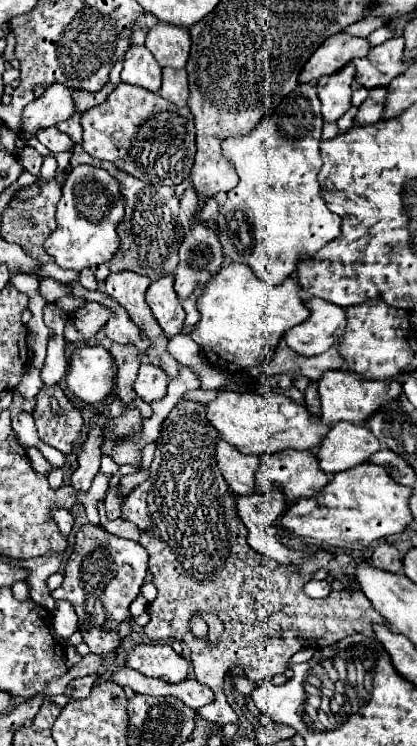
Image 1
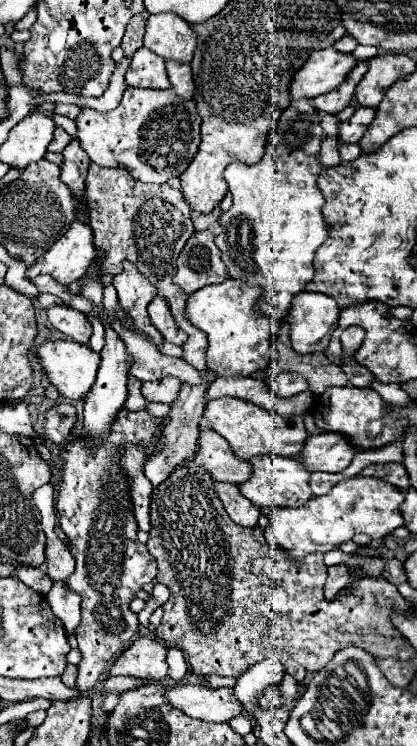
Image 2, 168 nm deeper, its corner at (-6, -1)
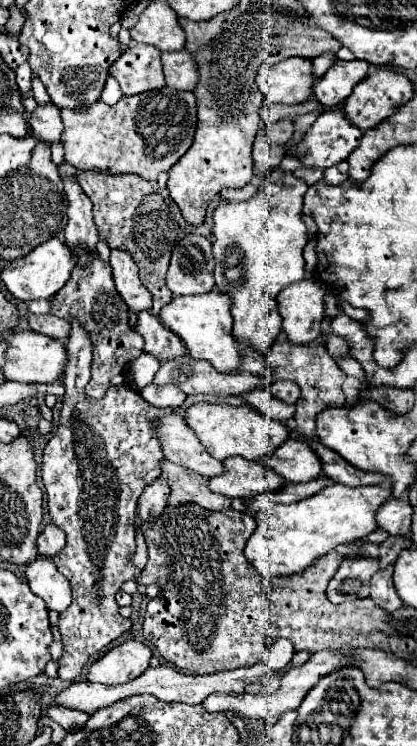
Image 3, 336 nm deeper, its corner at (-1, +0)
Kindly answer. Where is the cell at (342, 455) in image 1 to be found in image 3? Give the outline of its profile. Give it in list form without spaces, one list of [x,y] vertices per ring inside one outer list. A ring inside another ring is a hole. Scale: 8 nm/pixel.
[[[289,438],[273,454],[267,456],[265,466],[287,482],[309,482],[323,472],[321,458],[301,438]]]

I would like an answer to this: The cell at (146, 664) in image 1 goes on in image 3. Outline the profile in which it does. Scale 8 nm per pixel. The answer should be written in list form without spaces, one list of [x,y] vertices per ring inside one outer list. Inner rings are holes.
[[[127,640],[113,650],[109,650],[103,658],[91,664],[87,680],[101,682],[101,684],[123,684],[137,674],[143,674],[149,668],[153,652],[149,646],[137,640]]]

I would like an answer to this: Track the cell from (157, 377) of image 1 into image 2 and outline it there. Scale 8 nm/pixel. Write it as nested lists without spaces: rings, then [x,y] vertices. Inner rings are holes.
[[[164,377],[162,381],[148,381],[142,383],[142,395],[150,403],[166,403],[172,405],[178,399],[182,383],[174,377]]]

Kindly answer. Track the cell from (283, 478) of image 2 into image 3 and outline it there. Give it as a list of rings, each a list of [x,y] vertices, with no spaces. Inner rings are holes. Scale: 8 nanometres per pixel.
[[[229,458],[225,460],[225,474],[209,478],[209,488],[217,494],[229,498],[255,498],[265,492],[279,492],[285,480],[271,470],[263,462],[247,460],[247,458]]]

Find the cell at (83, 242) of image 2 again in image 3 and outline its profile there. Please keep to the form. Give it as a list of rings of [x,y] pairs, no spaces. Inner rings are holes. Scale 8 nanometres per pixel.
[[[51,238],[49,242],[37,246],[25,258],[19,258],[17,262],[9,262],[1,270],[1,280],[15,298],[31,302],[35,298],[51,298],[51,296],[55,296],[65,286],[65,282],[71,278],[73,268],[75,268],[75,258],[73,258],[71,248],[59,238]]]

